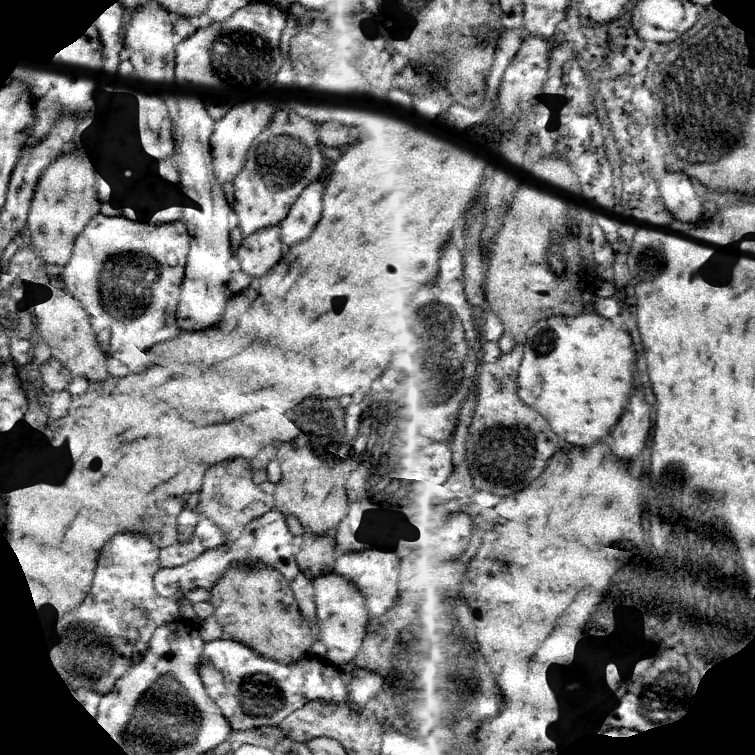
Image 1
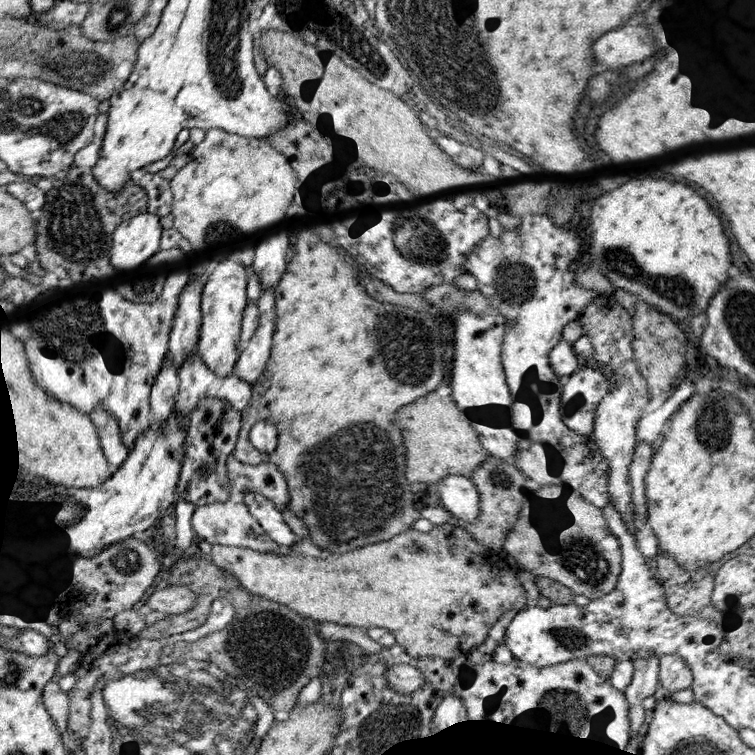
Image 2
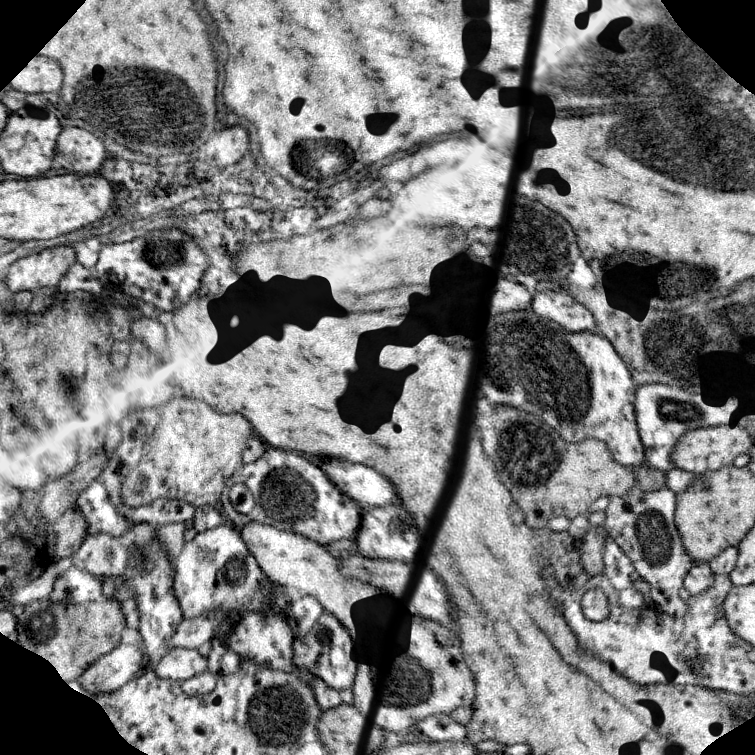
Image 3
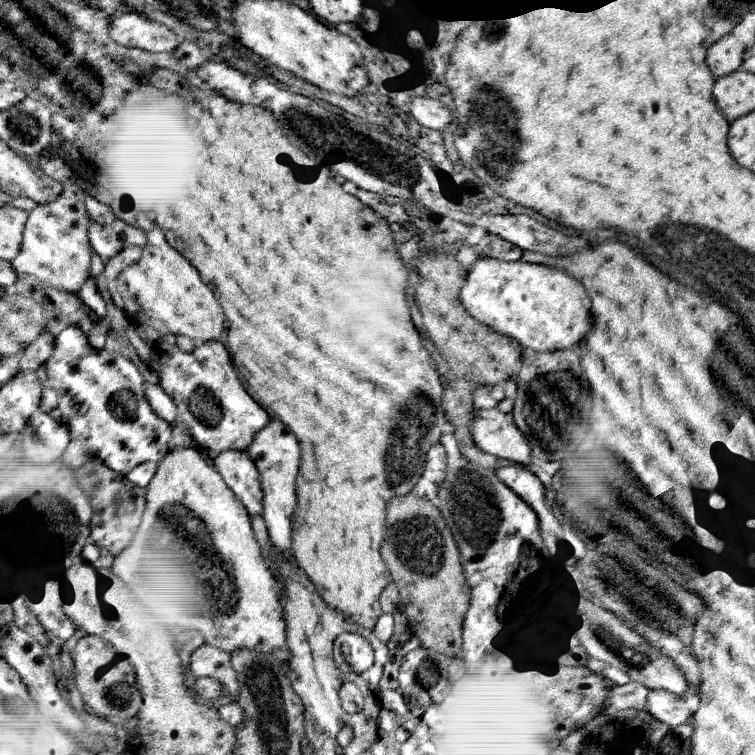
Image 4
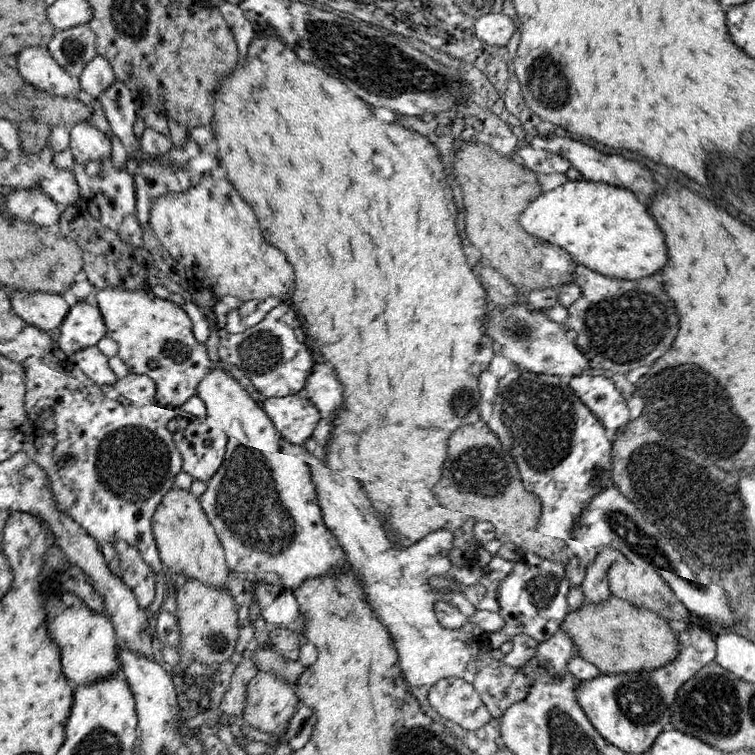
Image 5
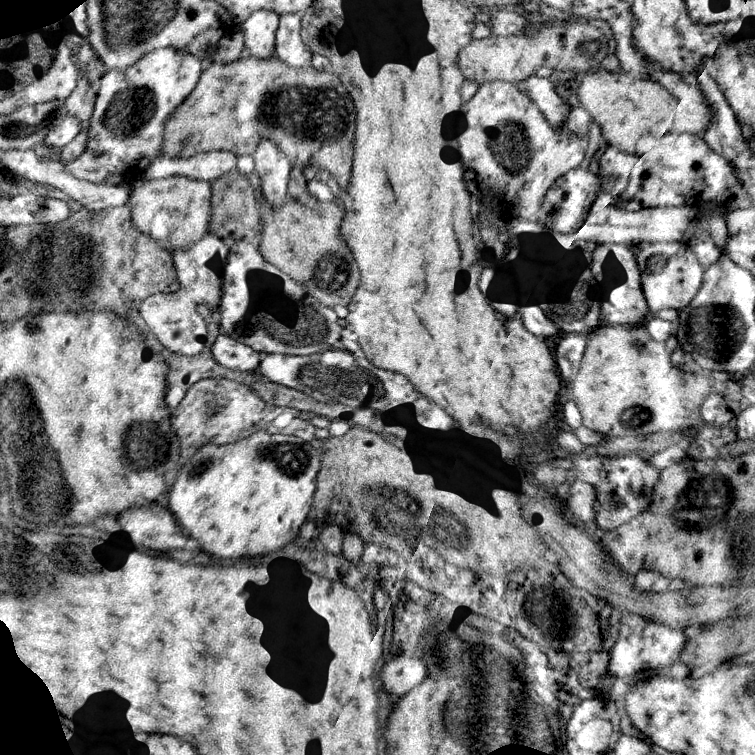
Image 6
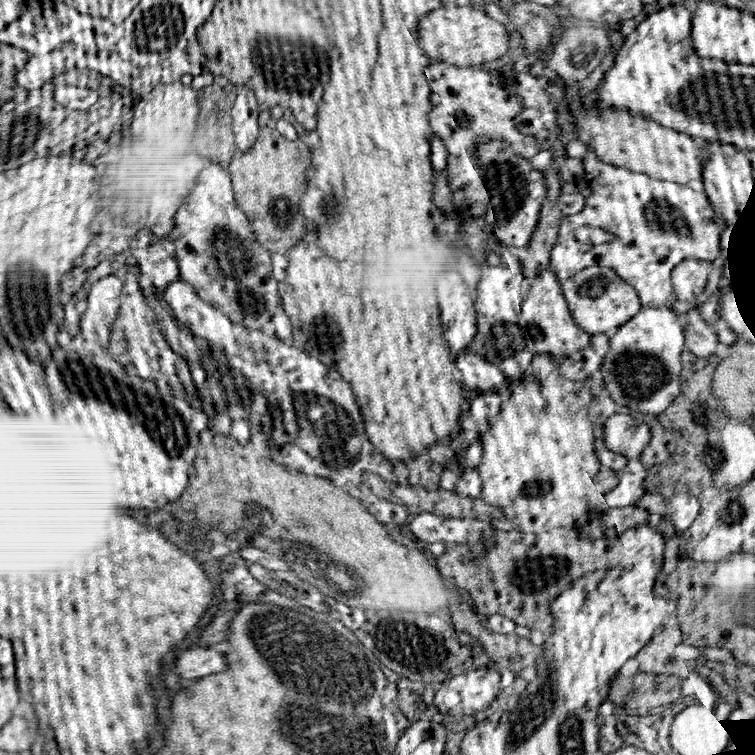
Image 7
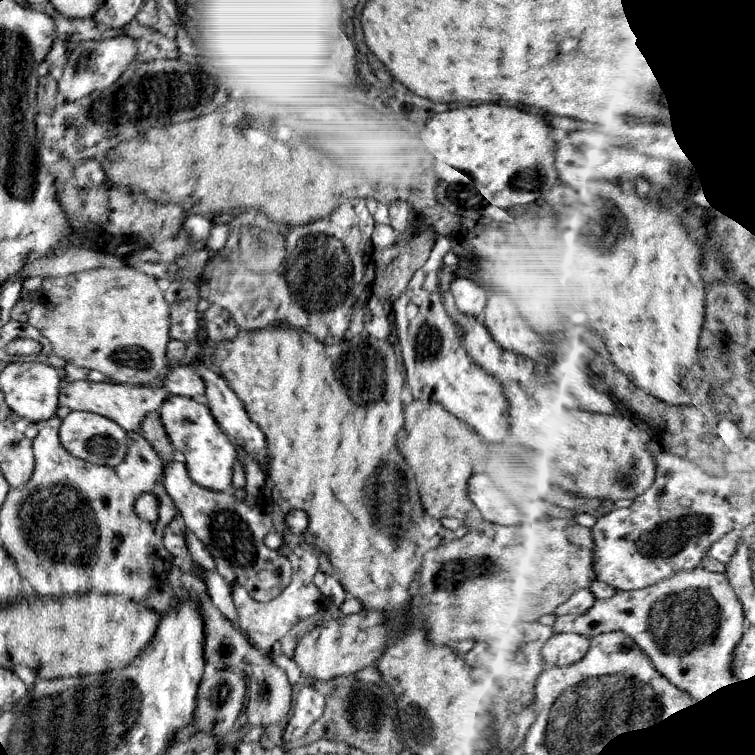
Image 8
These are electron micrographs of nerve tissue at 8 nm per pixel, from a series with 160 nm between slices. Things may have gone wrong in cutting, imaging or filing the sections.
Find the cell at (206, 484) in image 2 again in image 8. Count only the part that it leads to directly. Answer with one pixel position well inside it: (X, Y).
(234, 531)

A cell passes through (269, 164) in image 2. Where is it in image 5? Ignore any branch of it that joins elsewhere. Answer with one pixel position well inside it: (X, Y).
(221, 245)

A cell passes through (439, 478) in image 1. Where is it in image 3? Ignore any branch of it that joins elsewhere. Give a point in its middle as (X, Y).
(566, 310)

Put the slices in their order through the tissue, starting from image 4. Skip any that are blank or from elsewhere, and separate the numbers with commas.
4, 5, 3, 1, 6, 7, 8, 2

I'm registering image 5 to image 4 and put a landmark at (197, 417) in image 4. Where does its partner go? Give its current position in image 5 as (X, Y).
(253, 373)

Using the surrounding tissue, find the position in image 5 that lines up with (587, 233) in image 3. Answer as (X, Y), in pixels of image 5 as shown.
(685, 353)

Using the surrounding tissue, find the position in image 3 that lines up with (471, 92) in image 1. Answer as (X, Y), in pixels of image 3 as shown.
(156, 321)

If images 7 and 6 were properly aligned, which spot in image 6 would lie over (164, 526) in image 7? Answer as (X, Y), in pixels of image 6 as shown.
(295, 554)

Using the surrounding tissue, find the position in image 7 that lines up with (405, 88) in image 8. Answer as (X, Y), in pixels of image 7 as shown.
(162, 542)

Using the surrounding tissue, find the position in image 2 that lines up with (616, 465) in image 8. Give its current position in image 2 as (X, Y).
(591, 557)

